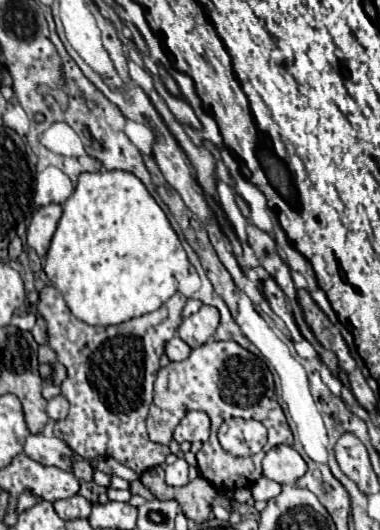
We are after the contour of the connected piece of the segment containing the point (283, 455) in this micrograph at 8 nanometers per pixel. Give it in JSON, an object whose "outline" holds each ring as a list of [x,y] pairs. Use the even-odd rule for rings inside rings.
{"outline":[[[273,446],[263,458],[263,476],[279,484],[295,484],[307,472],[307,464],[293,446]]]}

